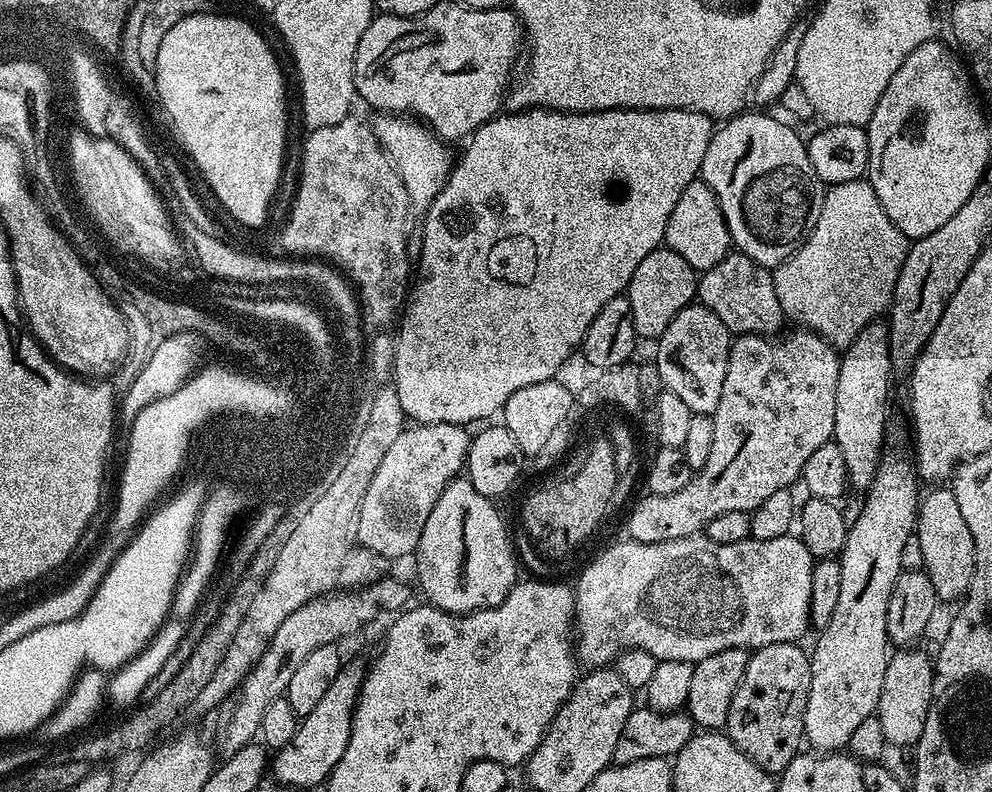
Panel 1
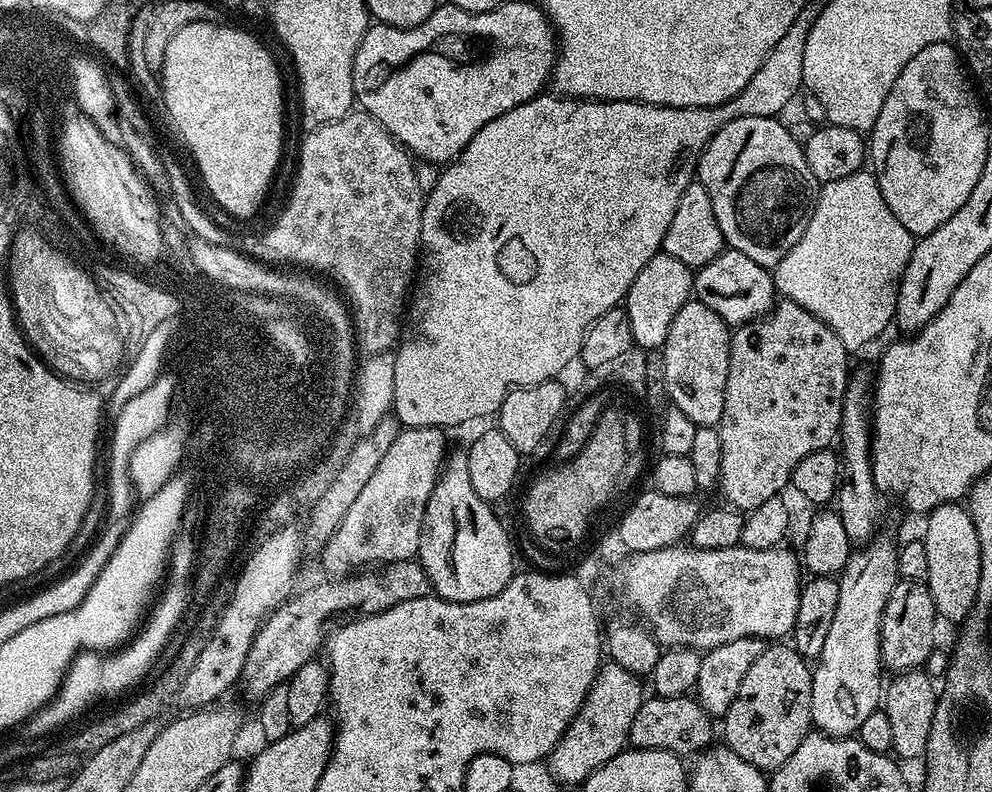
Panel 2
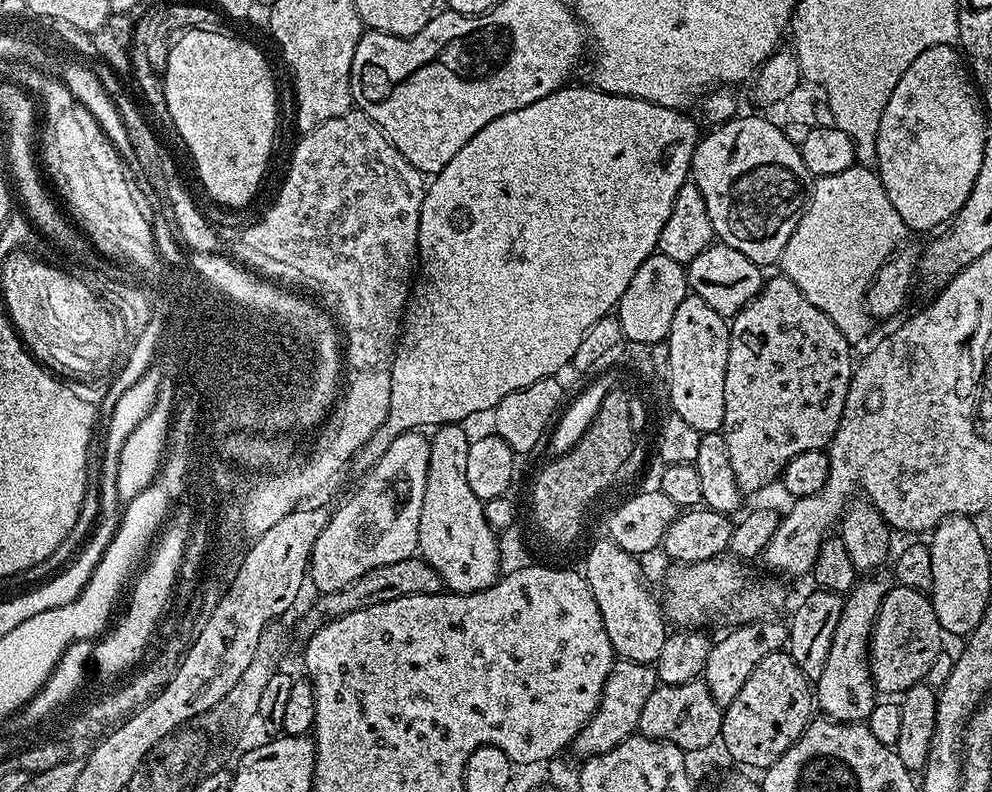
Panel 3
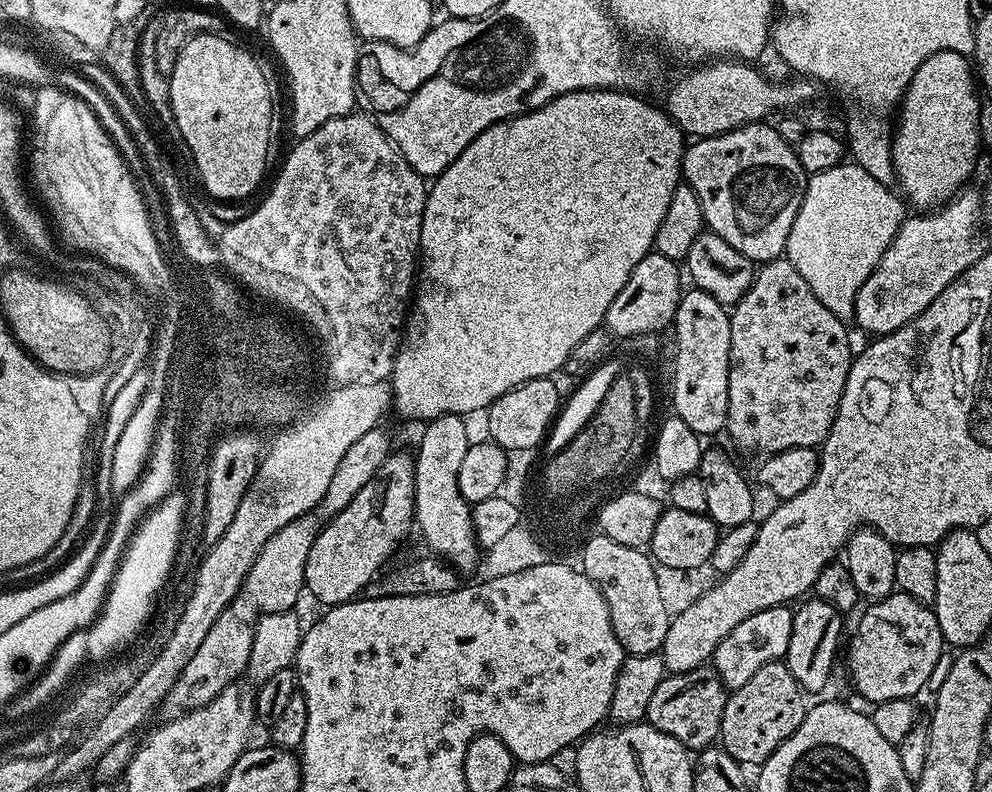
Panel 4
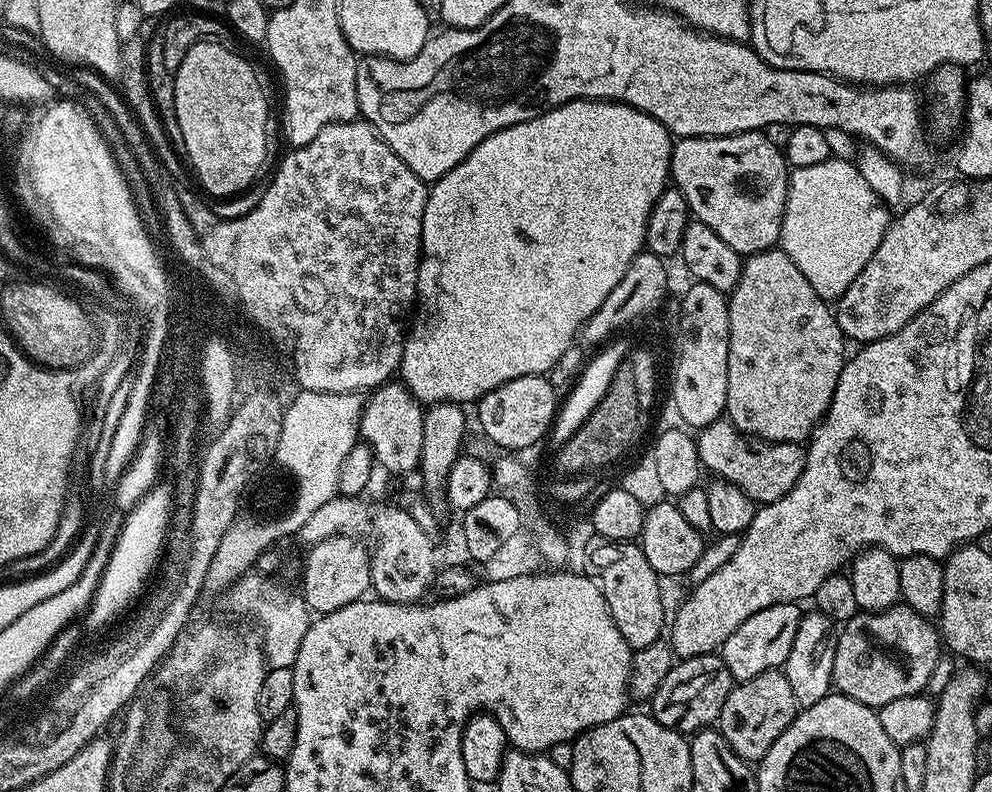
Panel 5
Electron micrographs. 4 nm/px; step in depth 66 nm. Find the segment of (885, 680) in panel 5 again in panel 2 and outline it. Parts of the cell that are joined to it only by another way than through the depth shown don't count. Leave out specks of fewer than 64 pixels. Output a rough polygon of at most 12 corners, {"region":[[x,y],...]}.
{"region":[[897,579],[880,627],[889,673],[925,667],[938,613],[927,583]]}

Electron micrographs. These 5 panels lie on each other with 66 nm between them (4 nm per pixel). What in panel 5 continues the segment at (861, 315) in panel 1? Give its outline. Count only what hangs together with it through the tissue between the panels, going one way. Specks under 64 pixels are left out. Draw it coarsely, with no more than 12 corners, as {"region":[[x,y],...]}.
{"region":[[851,159],[792,168],[778,247],[835,302],[889,205]]}

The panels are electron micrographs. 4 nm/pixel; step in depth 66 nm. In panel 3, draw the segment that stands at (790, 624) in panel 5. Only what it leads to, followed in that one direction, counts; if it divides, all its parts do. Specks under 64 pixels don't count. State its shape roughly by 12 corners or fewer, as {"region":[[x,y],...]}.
{"region":[[782,619],[733,627],[708,649],[702,679],[721,706],[788,643]]}

